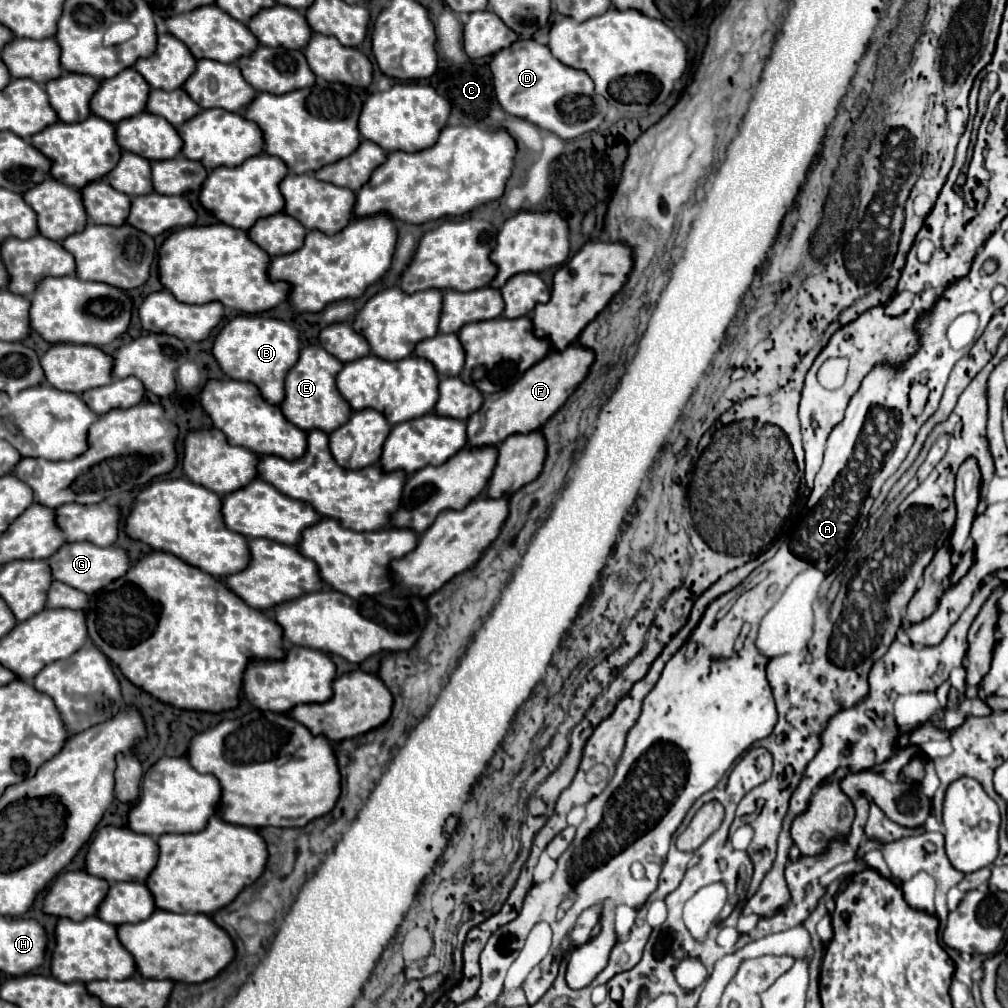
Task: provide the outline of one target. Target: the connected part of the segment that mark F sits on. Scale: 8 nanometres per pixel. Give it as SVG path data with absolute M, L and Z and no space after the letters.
M576 342L562 350L550 352L544 360L534 364L534 368L526 370L520 380L502 392L494 392L484 398L480 410L466 420L468 432L468 448L488 448L502 444L512 434L530 434L540 430L552 414L556 414L568 396L578 388L578 384L586 378L588 368L594 360L594 354L588 348L578 346Z

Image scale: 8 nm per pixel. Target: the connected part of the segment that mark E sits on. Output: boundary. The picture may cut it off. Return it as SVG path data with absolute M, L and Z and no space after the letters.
M306 346L300 352L296 366L286 376L286 396L280 404L282 414L300 430L322 430L326 434L340 428L350 418L350 408L336 388L336 374L342 370L342 362L330 356L322 346Z

